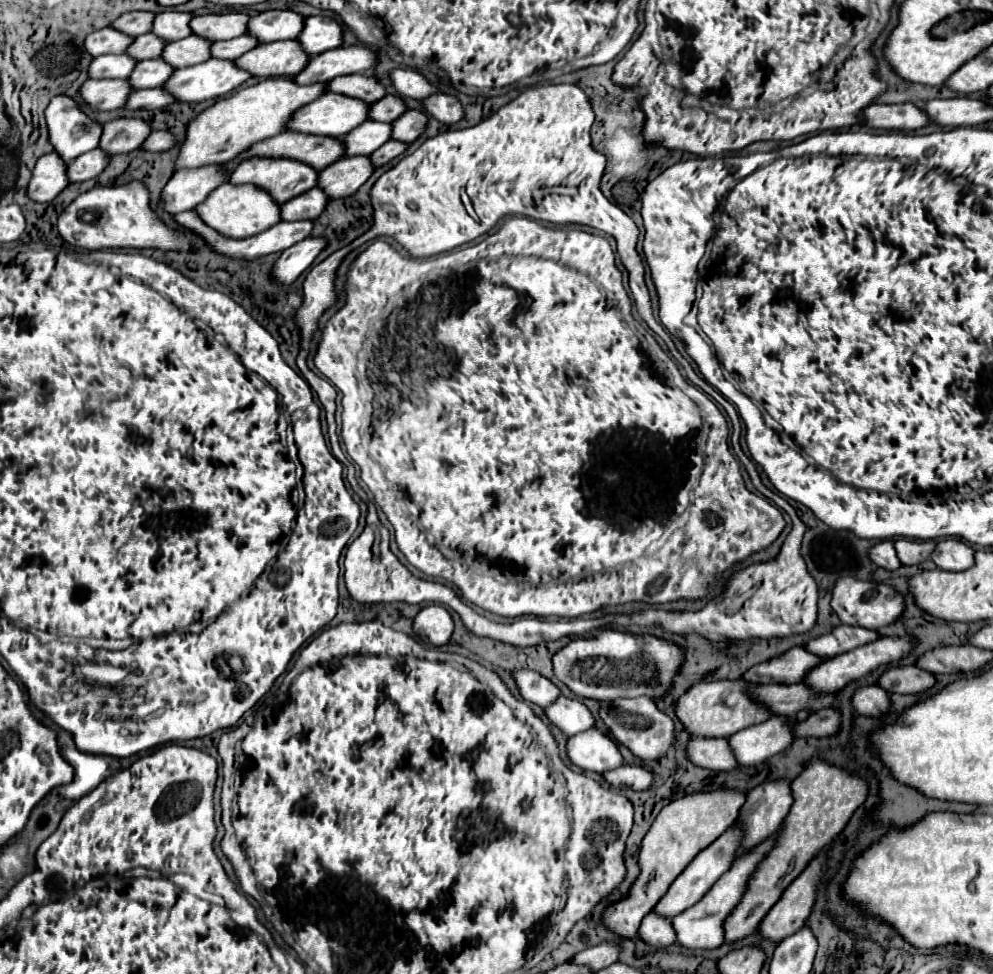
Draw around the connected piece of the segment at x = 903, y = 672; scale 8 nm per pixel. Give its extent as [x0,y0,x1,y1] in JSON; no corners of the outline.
[880,667,936,695]

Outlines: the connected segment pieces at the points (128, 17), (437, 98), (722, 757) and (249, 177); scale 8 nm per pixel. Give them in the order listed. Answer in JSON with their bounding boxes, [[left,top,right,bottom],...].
[[112,11,156,37],[424,93,464,125],[688,737,740,771],[230,157,318,203]]

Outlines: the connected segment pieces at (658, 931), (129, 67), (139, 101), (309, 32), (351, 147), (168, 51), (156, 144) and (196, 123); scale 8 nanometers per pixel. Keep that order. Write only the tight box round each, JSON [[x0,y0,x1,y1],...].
[[638,911,676,947],[90,55,138,79],[126,89,176,109],[298,17,342,55],[344,121,392,157],[162,35,214,69],[144,131,178,151],[178,77,328,169]]

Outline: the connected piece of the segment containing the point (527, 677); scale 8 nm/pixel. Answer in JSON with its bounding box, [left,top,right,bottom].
[514,671,560,709]

